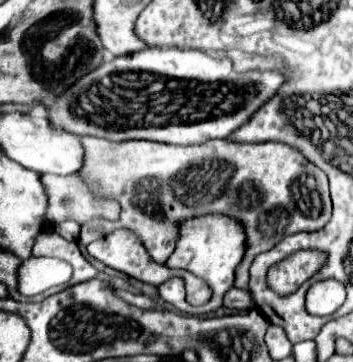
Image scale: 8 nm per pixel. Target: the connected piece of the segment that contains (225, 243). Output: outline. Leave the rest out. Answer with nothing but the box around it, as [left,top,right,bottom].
[159,214,247,316]

